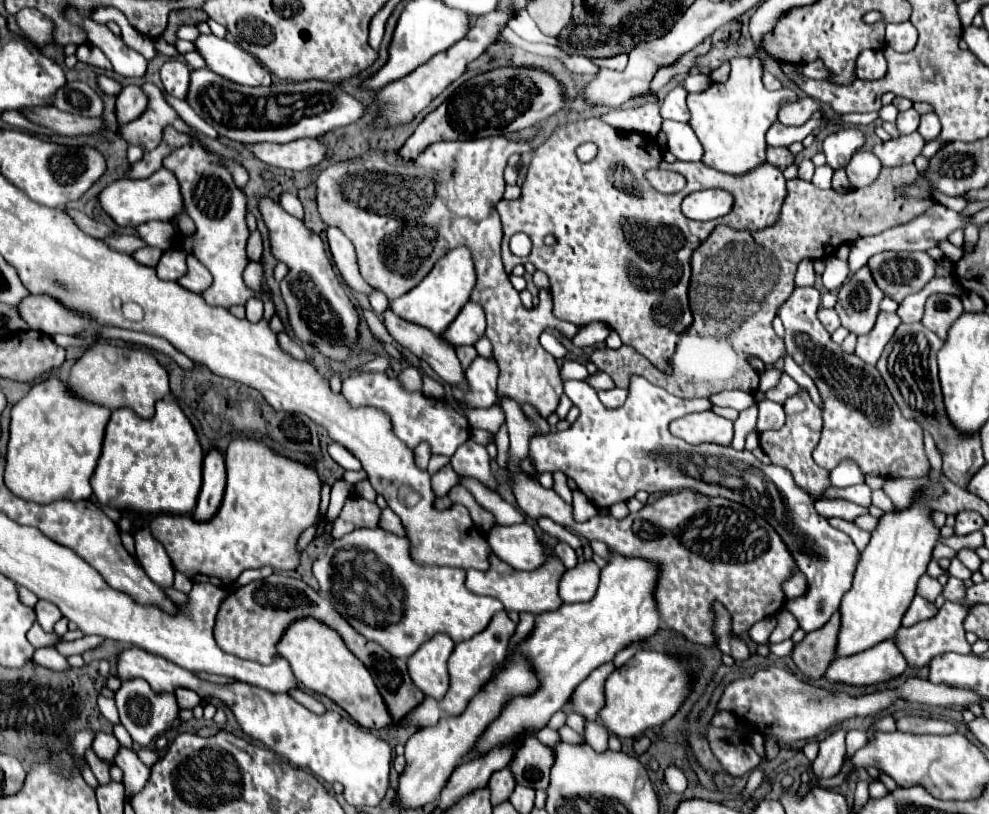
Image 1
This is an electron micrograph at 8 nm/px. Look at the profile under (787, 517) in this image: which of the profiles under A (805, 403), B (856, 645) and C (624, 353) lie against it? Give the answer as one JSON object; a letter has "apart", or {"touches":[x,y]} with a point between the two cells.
{"A":{"touches":[794,480]},"B":{"touches":[851,583]},"C":{"touches":[645,378]}}

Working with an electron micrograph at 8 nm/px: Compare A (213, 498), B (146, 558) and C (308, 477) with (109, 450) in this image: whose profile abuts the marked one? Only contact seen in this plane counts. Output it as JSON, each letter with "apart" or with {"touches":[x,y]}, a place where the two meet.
{"A":{"touches":[200,484]},"B":"apart","C":{"touches":[172,514]}}

